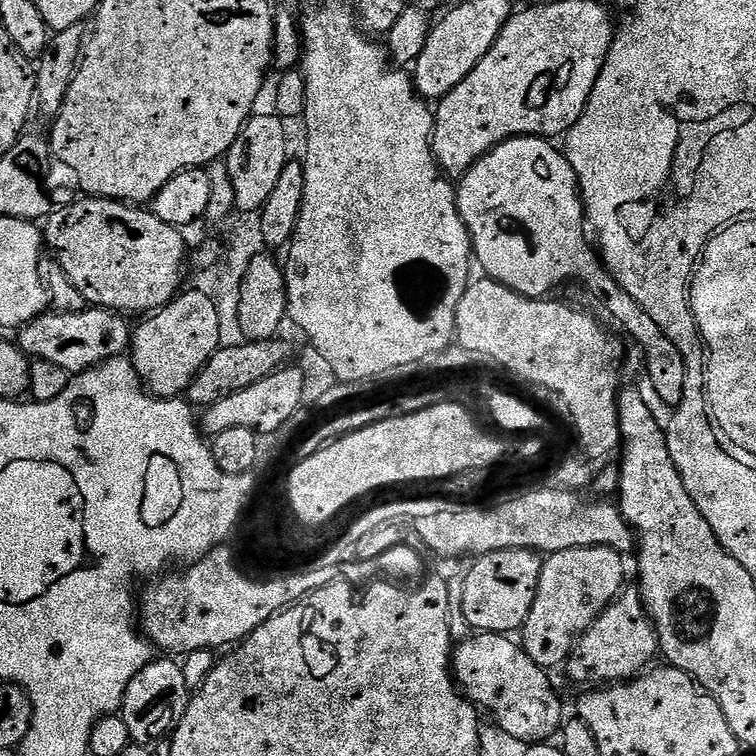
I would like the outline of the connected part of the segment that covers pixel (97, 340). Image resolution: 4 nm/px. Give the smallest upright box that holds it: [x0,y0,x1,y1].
[18,306,130,374]

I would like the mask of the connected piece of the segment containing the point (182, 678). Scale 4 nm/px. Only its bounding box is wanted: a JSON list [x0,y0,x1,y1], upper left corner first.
[119,658,190,746]

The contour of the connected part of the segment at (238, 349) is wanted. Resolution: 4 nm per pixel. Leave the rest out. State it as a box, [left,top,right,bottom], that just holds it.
[186,338,288,410]

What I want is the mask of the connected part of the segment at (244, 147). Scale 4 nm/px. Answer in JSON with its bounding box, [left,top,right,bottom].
[226,114,289,214]

